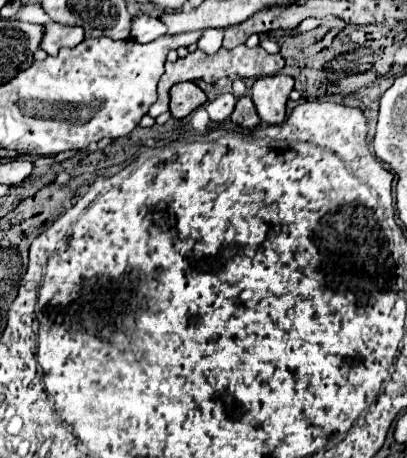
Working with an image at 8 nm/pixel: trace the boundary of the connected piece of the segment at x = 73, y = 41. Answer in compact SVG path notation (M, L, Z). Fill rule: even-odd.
M48 21L44 25L44 41L40 43L40 49L44 49L48 55L54 55L58 53L58 49L74 47L82 39L84 39L84 31L80 27L68 27L56 21Z

